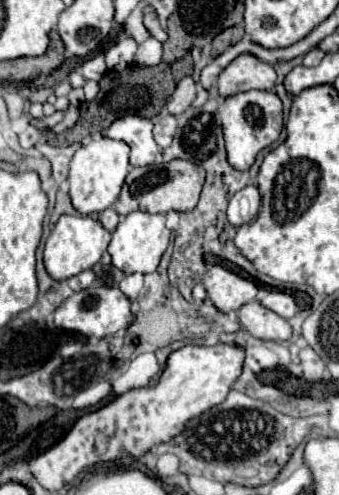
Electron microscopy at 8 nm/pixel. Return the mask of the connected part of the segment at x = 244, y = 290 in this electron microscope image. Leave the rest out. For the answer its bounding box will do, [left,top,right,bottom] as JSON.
[203,264,257,312]

